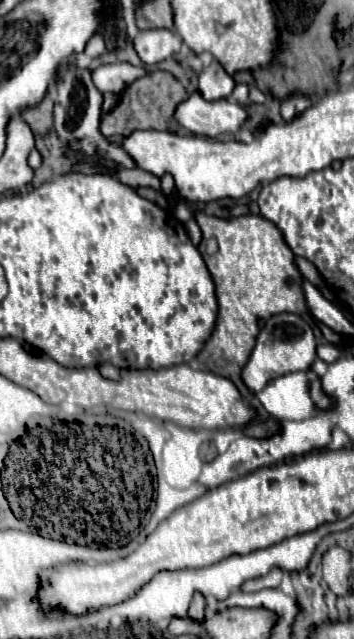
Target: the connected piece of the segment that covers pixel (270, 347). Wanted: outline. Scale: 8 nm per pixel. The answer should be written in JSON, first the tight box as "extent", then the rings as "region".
{"extent":[243,313,317,393],"region":[[[281,313],[271,317],[265,327],[261,329],[259,337],[257,337],[257,345],[243,369],[243,383],[259,393],[263,391],[273,379],[287,375],[287,373],[295,373],[295,371],[309,371],[313,361],[317,359],[315,355],[315,335],[313,329],[309,327],[309,323],[305,319],[301,319],[299,315],[293,313]]]}

